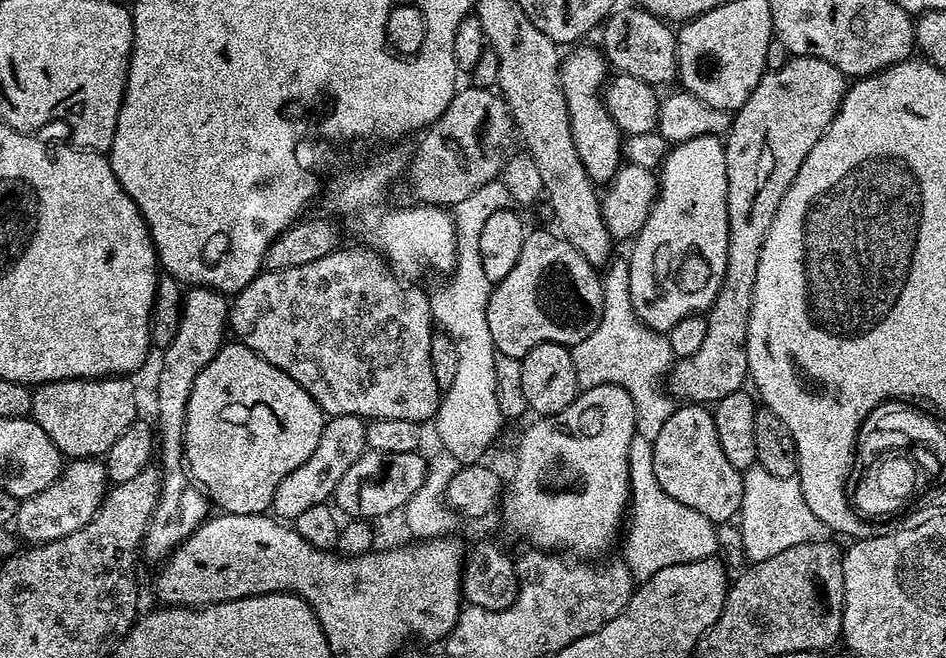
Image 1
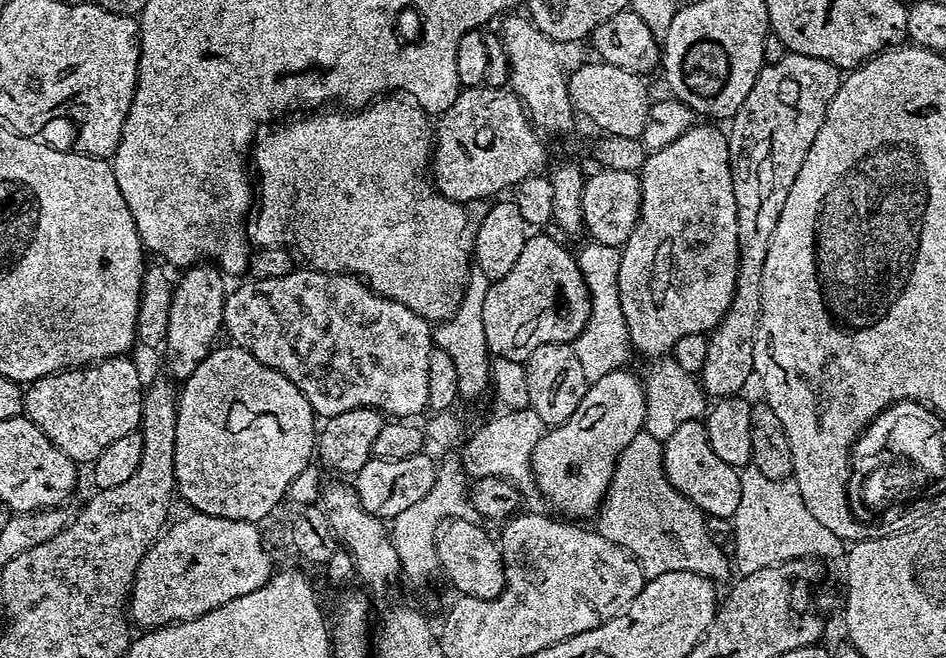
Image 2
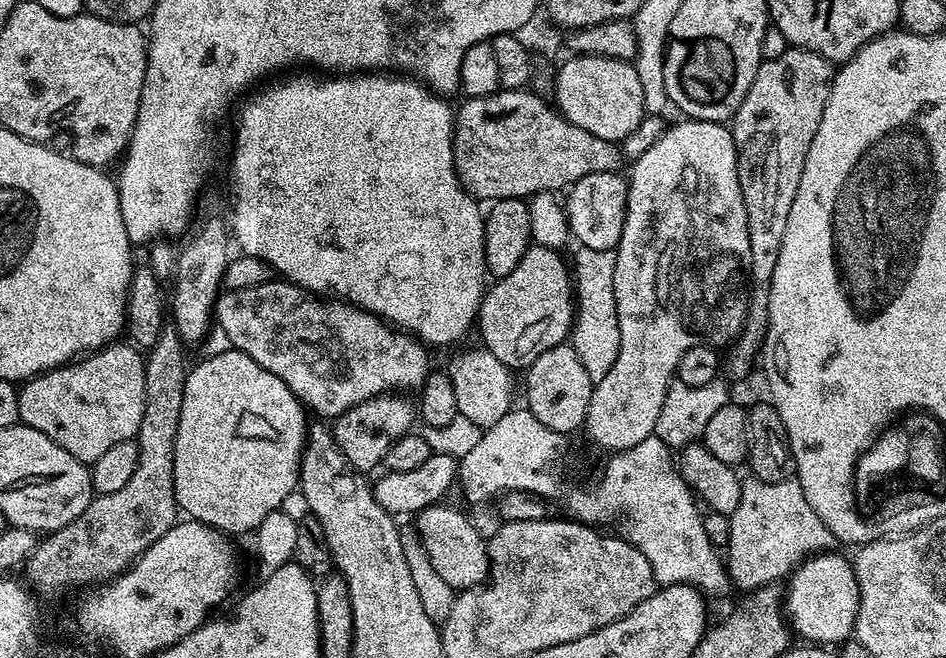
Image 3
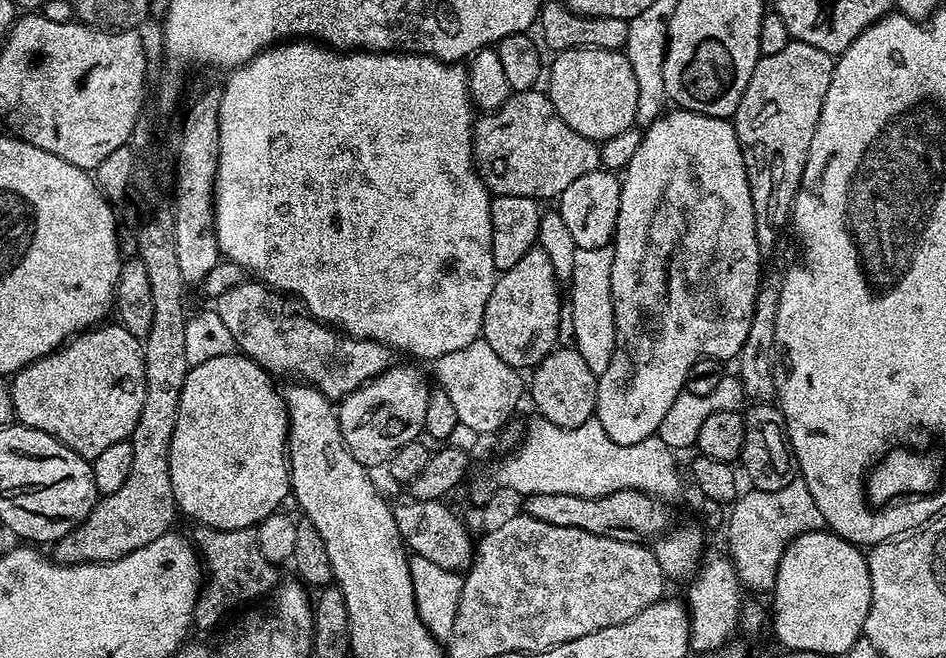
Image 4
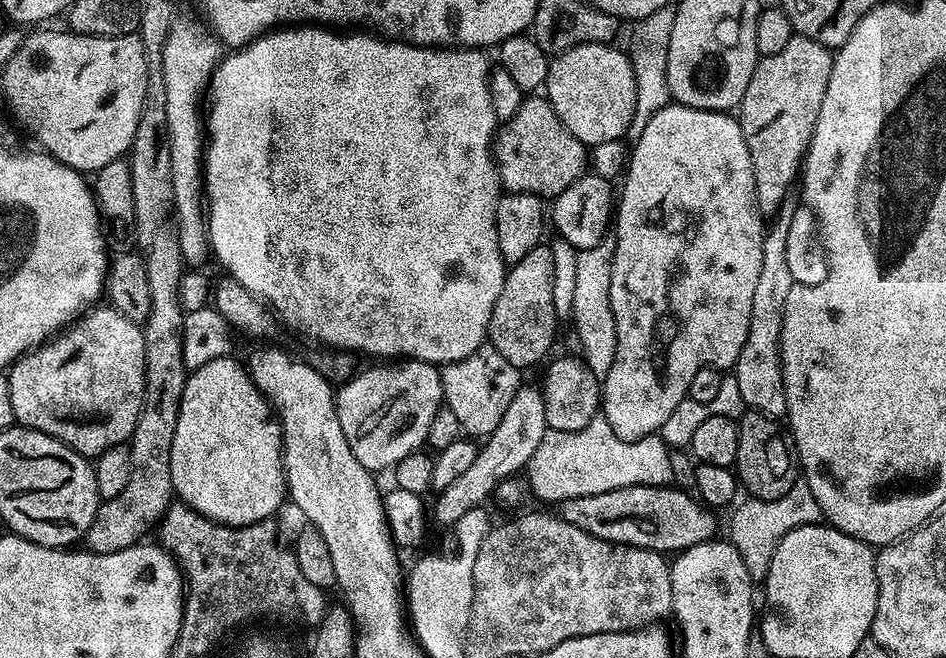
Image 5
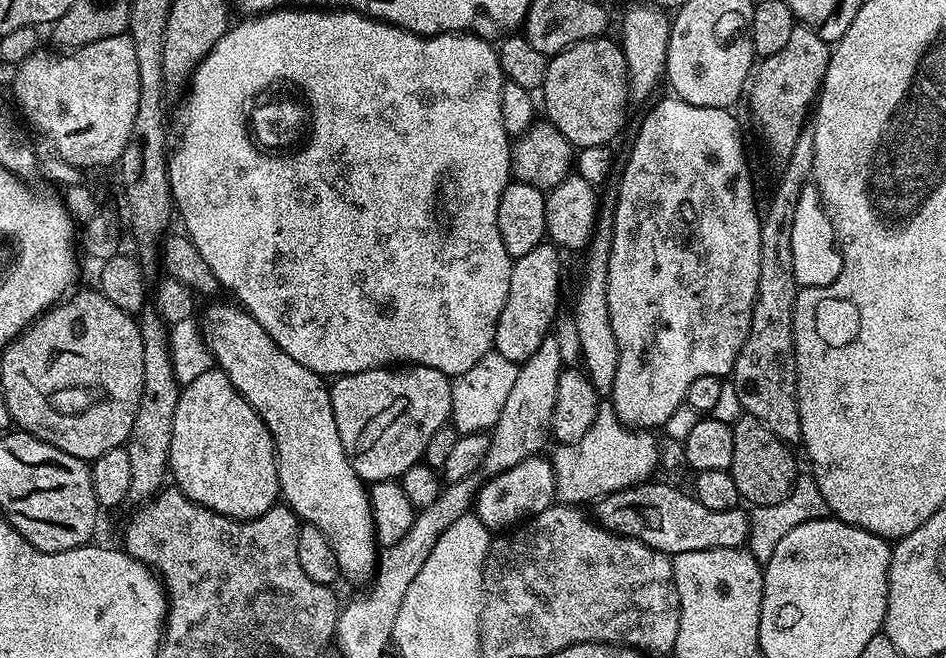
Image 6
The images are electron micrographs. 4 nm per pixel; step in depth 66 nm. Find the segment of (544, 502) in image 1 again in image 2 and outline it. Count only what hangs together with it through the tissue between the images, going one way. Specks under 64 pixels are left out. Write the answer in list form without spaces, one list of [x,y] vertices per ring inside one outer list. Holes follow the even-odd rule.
[[[628,371],[612,372],[606,374],[604,378],[599,378],[595,383],[589,383],[578,410],[574,410],[574,414],[564,424],[549,427],[538,442],[538,446],[534,446],[531,479],[534,484],[536,480],[541,494],[560,511],[557,513],[565,517],[580,518],[576,516],[588,515],[591,517],[599,509],[604,503],[604,496],[612,482],[612,475],[622,450],[630,446],[630,442],[634,442],[636,435],[643,429],[646,418],[644,386],[639,375],[636,377],[634,373]]]

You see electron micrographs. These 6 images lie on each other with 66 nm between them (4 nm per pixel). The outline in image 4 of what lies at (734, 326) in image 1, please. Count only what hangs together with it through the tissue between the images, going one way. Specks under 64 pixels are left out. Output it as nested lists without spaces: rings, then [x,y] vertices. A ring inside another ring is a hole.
[[[789,39],[788,45],[778,54],[761,56],[736,107],[734,123],[748,175],[750,198],[754,202],[754,230],[758,234],[761,253],[768,254],[779,242],[784,227],[789,227],[792,203],[802,182],[802,170],[806,170],[806,154],[810,154],[810,142],[822,114],[822,102],[826,102],[826,90],[830,90],[833,67],[834,57],[826,50]]]

